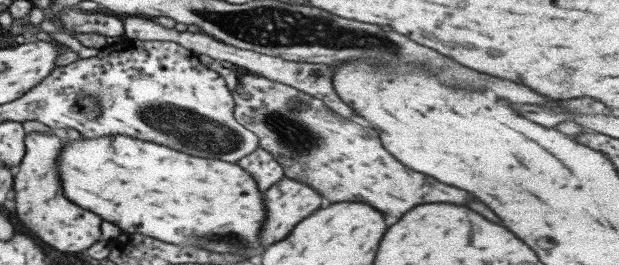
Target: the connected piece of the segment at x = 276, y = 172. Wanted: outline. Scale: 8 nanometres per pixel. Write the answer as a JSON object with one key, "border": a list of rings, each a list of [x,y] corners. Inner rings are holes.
{"border":[[[256,147],[252,153],[242,157],[238,165],[246,169],[250,175],[254,175],[260,191],[266,191],[276,179],[282,177],[282,167],[276,165],[274,156],[260,147]]]}

